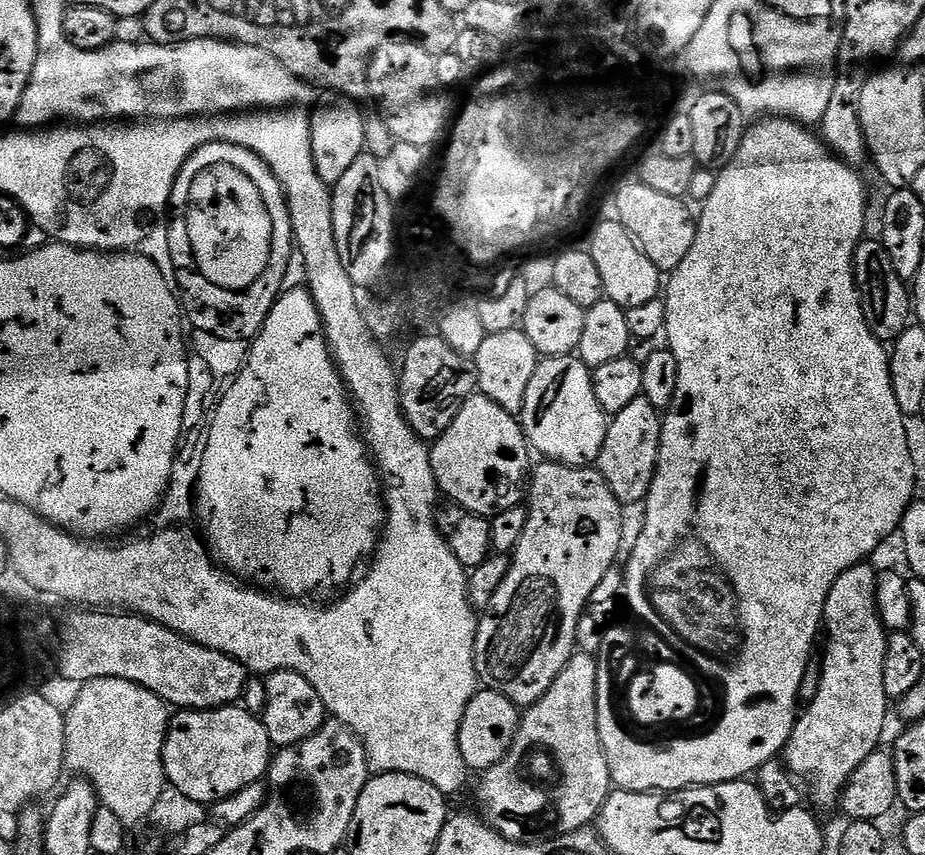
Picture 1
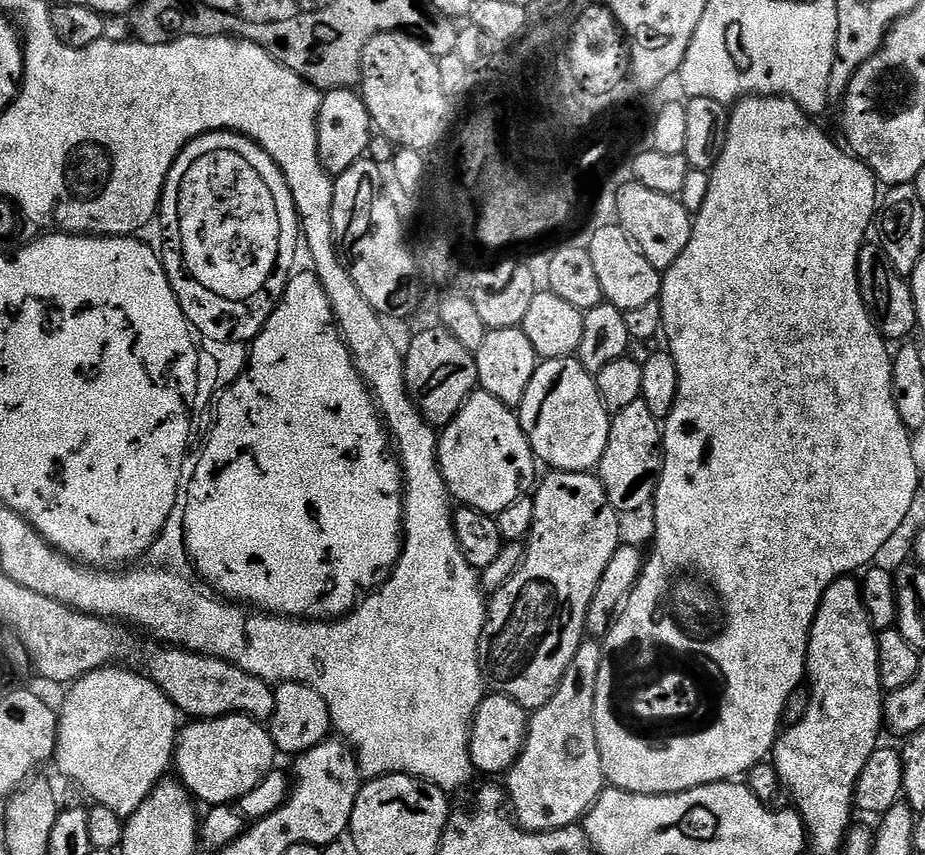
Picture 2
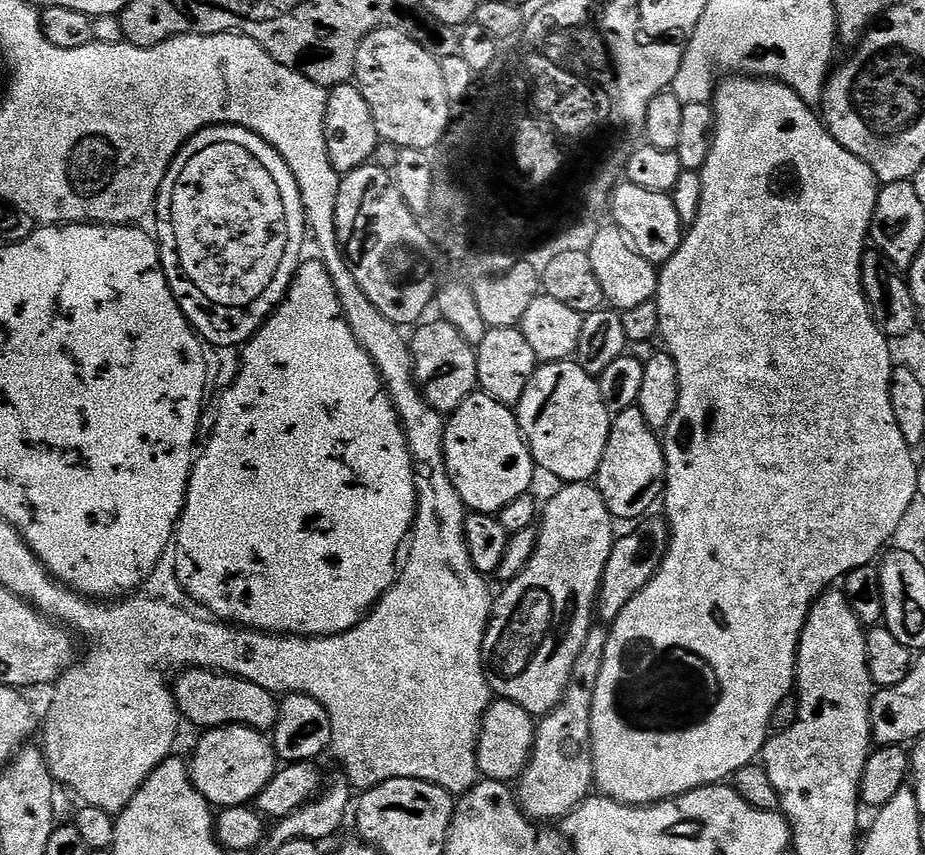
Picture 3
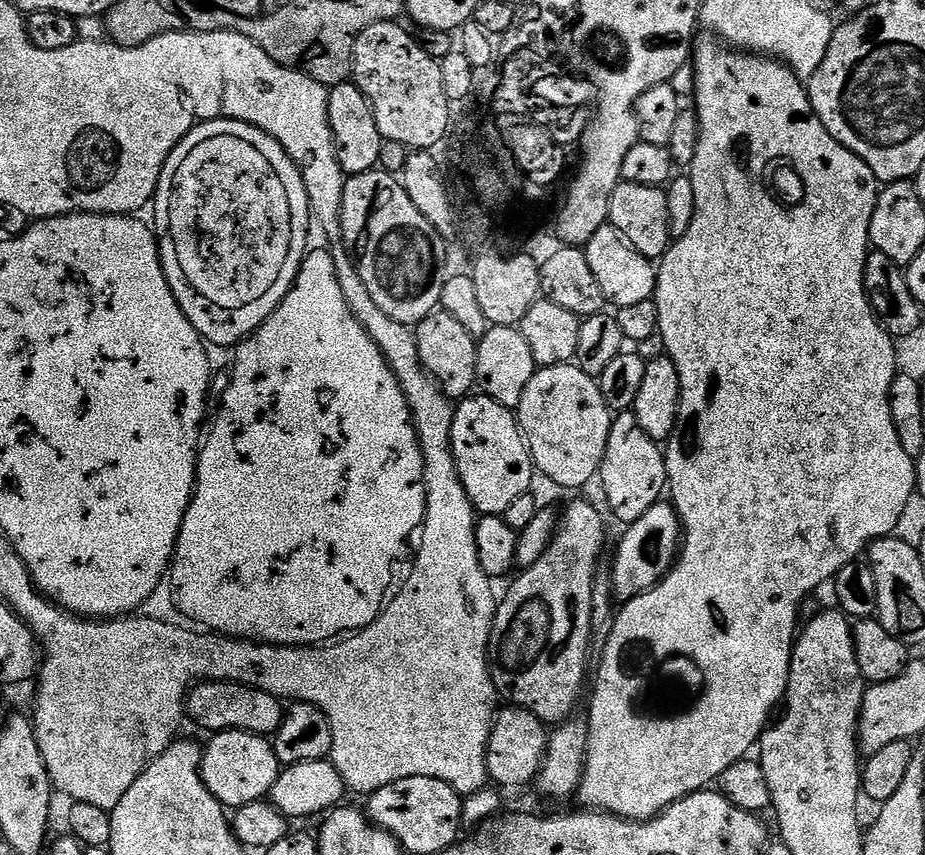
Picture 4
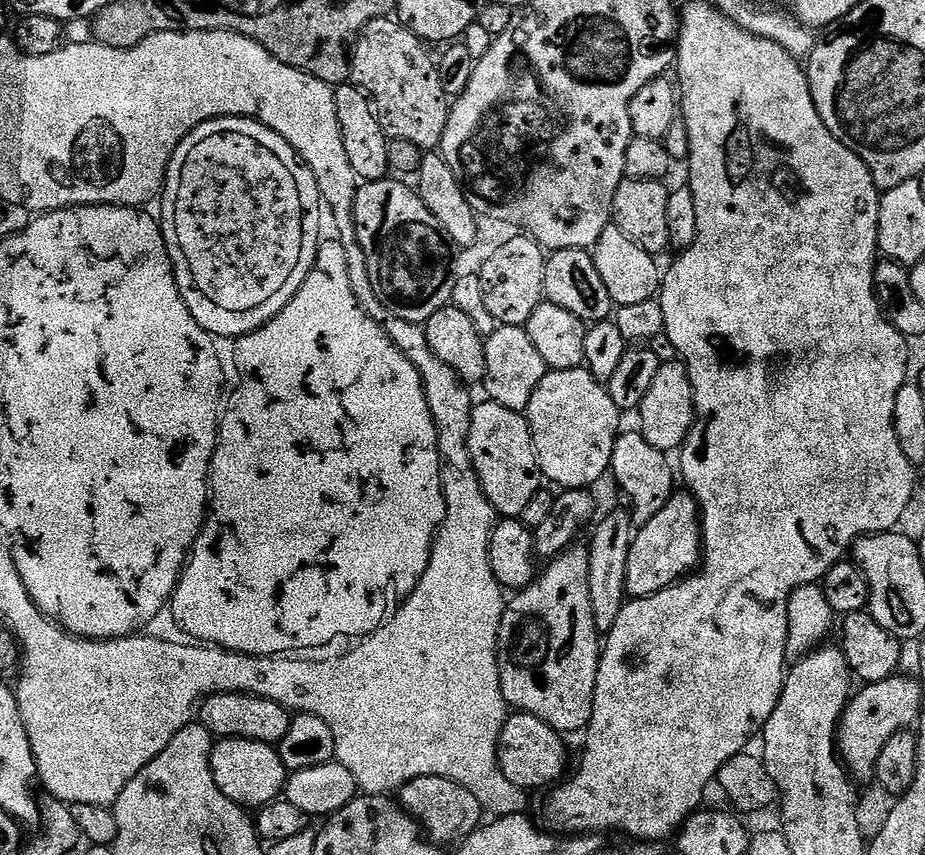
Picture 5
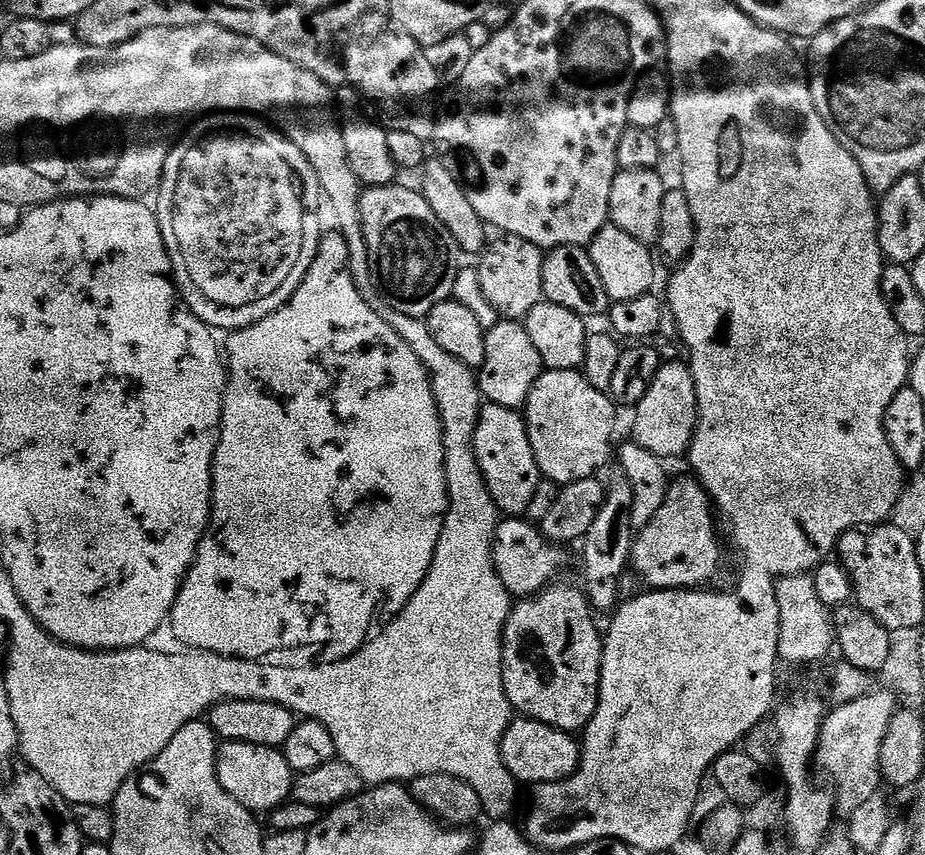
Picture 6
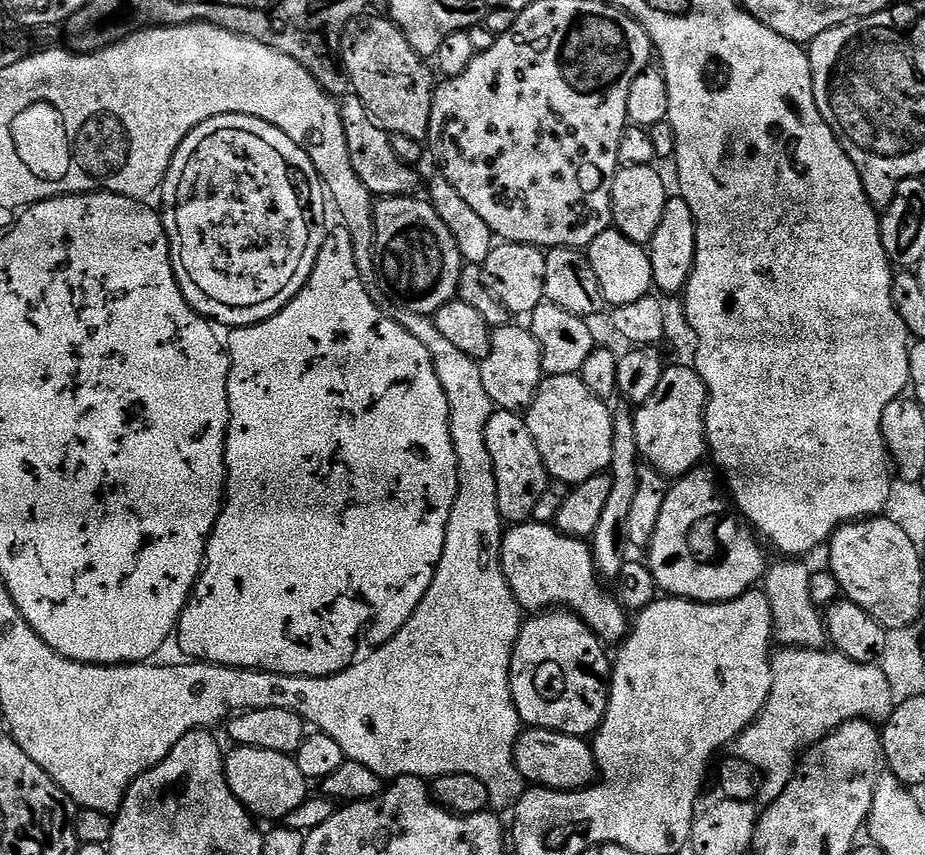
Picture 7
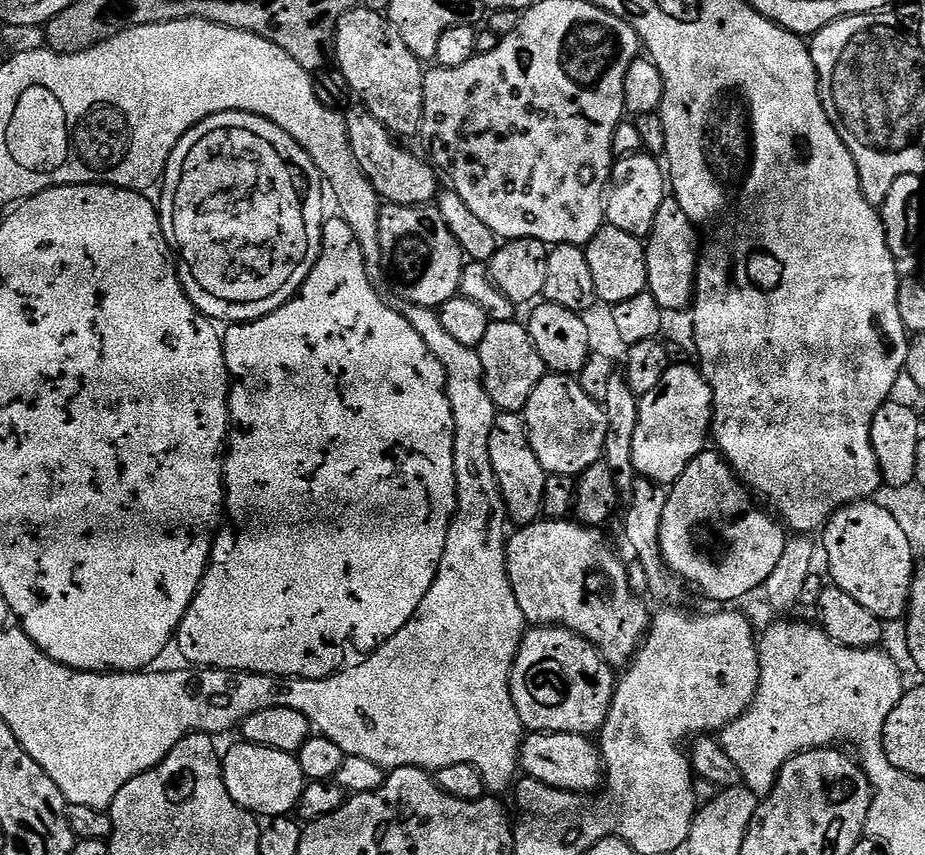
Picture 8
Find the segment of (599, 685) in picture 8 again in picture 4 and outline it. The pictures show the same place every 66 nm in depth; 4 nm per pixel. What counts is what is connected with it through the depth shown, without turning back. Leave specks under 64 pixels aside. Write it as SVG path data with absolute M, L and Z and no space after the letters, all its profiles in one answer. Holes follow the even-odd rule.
M576 500L565 512L562 512L562 519L558 524L559 531L548 543L548 549L534 562L534 566L523 569L519 573L520 577L508 588L508 593L496 605L496 617L494 626L490 634L488 643L488 667L492 669L492 681L496 683L497 693L504 696L509 705L517 708L530 710L539 720L544 721L548 726L559 726L573 715L576 703L580 700L580 691L584 688L584 675L588 672L588 656L590 657L590 645L592 642L592 631L590 630L590 610L591 610L591 590L592 584L598 580L596 574L596 559L604 552L604 520L600 517L600 512L592 504L587 504L584 500Z

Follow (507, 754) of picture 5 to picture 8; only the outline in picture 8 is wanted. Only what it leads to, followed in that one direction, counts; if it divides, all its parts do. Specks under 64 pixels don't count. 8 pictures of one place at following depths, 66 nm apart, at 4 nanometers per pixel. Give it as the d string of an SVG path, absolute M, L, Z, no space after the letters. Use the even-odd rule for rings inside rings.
M569 732L529 735L520 746L520 768L525 777L545 789L577 794L595 793L606 772L599 747L589 737Z

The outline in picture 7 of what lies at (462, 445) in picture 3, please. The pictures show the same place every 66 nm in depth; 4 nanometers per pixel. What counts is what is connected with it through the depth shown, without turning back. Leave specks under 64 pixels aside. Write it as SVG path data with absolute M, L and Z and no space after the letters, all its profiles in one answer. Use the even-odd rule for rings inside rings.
M493 411L486 426L486 450L490 450L494 466L501 520L512 526L529 523L548 492L550 477L528 429L527 419L519 412Z

